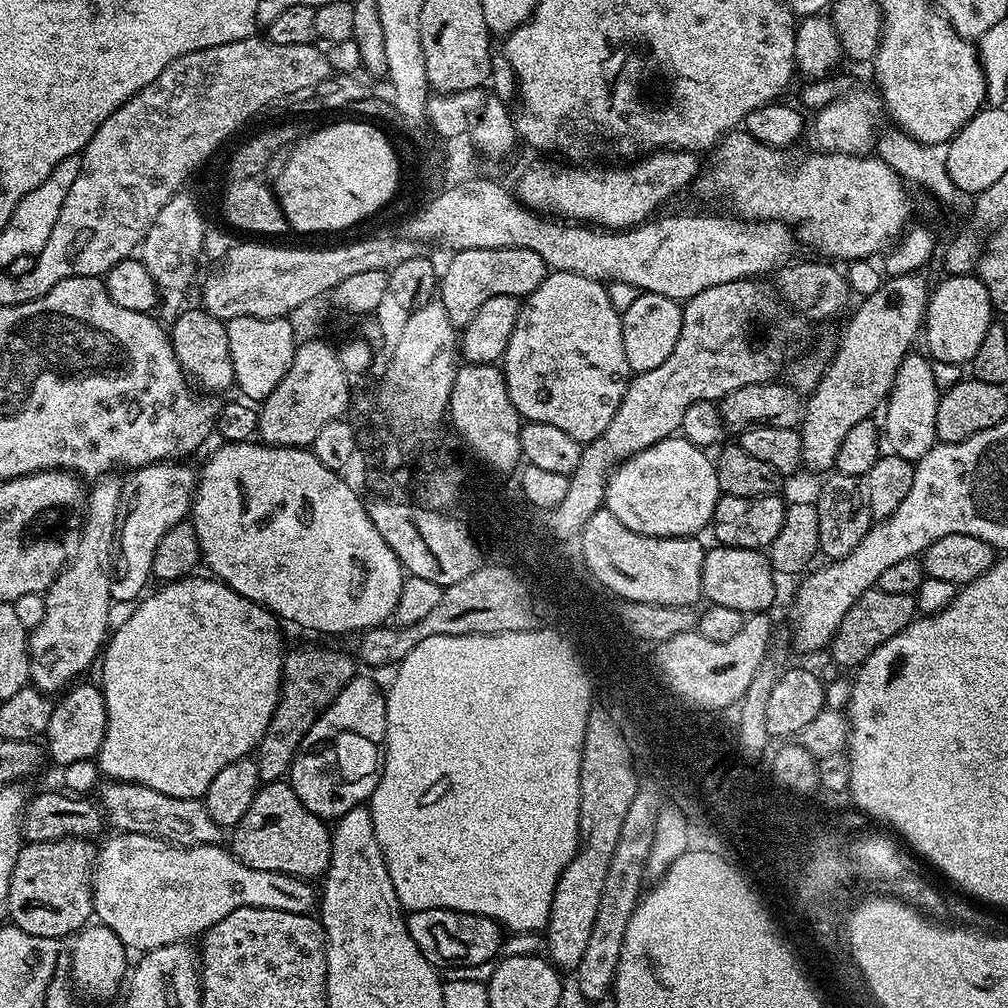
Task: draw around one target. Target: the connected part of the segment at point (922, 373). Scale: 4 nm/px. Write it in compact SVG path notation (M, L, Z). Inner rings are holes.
M909 350L902 358L902 362L896 371L896 377L892 383L892 388L888 392L888 398L883 405L884 424L882 420L882 436L890 447L891 455L901 456L913 462L920 460L938 443L936 438L936 415L938 414L938 402L942 395L942 388L936 385L936 372L933 361L929 359L923 351Z

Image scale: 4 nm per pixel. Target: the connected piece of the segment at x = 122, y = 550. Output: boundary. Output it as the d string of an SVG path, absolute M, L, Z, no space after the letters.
M161 460L159 464L148 464L144 468L135 469L129 480L125 479L122 484L122 492L125 497L132 496L132 501L127 501L122 512L122 519L118 524L118 535L114 541L114 579L112 580L112 599L132 600L141 599L145 591L144 583L152 576L152 563L154 562L154 550L158 550L158 542L162 542L162 534L170 530L178 521L189 515L192 506L192 497L196 494L196 482L198 479L197 469L191 468L188 462L174 460Z

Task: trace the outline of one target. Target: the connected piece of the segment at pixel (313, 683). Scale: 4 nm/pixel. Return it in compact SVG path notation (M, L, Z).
M304 648L301 652L289 651L285 655L284 669L280 671L280 697L270 718L270 726L266 726L266 734L262 734L254 749L261 781L282 780L287 777L296 751L310 726L314 726L316 719L336 701L336 695L353 680L354 660L349 653L348 656L336 648Z

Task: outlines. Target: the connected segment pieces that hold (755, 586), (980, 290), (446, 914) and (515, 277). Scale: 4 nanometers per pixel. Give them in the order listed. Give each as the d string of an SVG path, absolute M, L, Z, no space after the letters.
M712 546L704 553L702 566L702 592L713 604L730 606L745 614L767 613L768 607L776 600L777 577L772 571L772 563L759 548L725 548Z
M975 274L966 276L948 276L940 285L931 289L928 298L928 309L924 312L922 340L928 343L926 352L933 361L941 360L944 364L967 365L978 354L986 330L994 323L992 299Z
M427 908L417 912L409 911L406 921L410 938L414 938L414 946L422 950L422 954L437 970L480 968L483 964L491 965L501 955L501 925L485 916L445 908Z
M483 248L482 250L462 250L449 255L448 265L438 276L438 299L446 306L446 318L458 330L464 329L478 314L478 306L486 298L498 298L498 294L523 298L538 290L538 286L550 269L534 250L525 248Z

